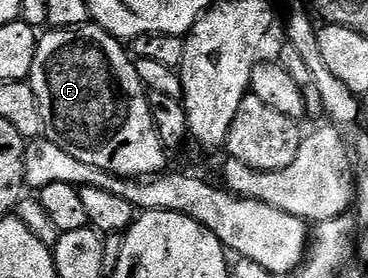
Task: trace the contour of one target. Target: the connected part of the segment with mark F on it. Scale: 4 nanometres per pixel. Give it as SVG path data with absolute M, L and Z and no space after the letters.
M96 24L76 26L70 30L49 28L44 33L37 39L27 79L31 92L35 94L35 104L39 106L43 137L51 144L59 144L67 156L75 156L75 160L83 160L83 164L118 174L120 178L142 178L162 173L166 169L167 150L155 132L147 91L141 85L136 65L126 47Z

